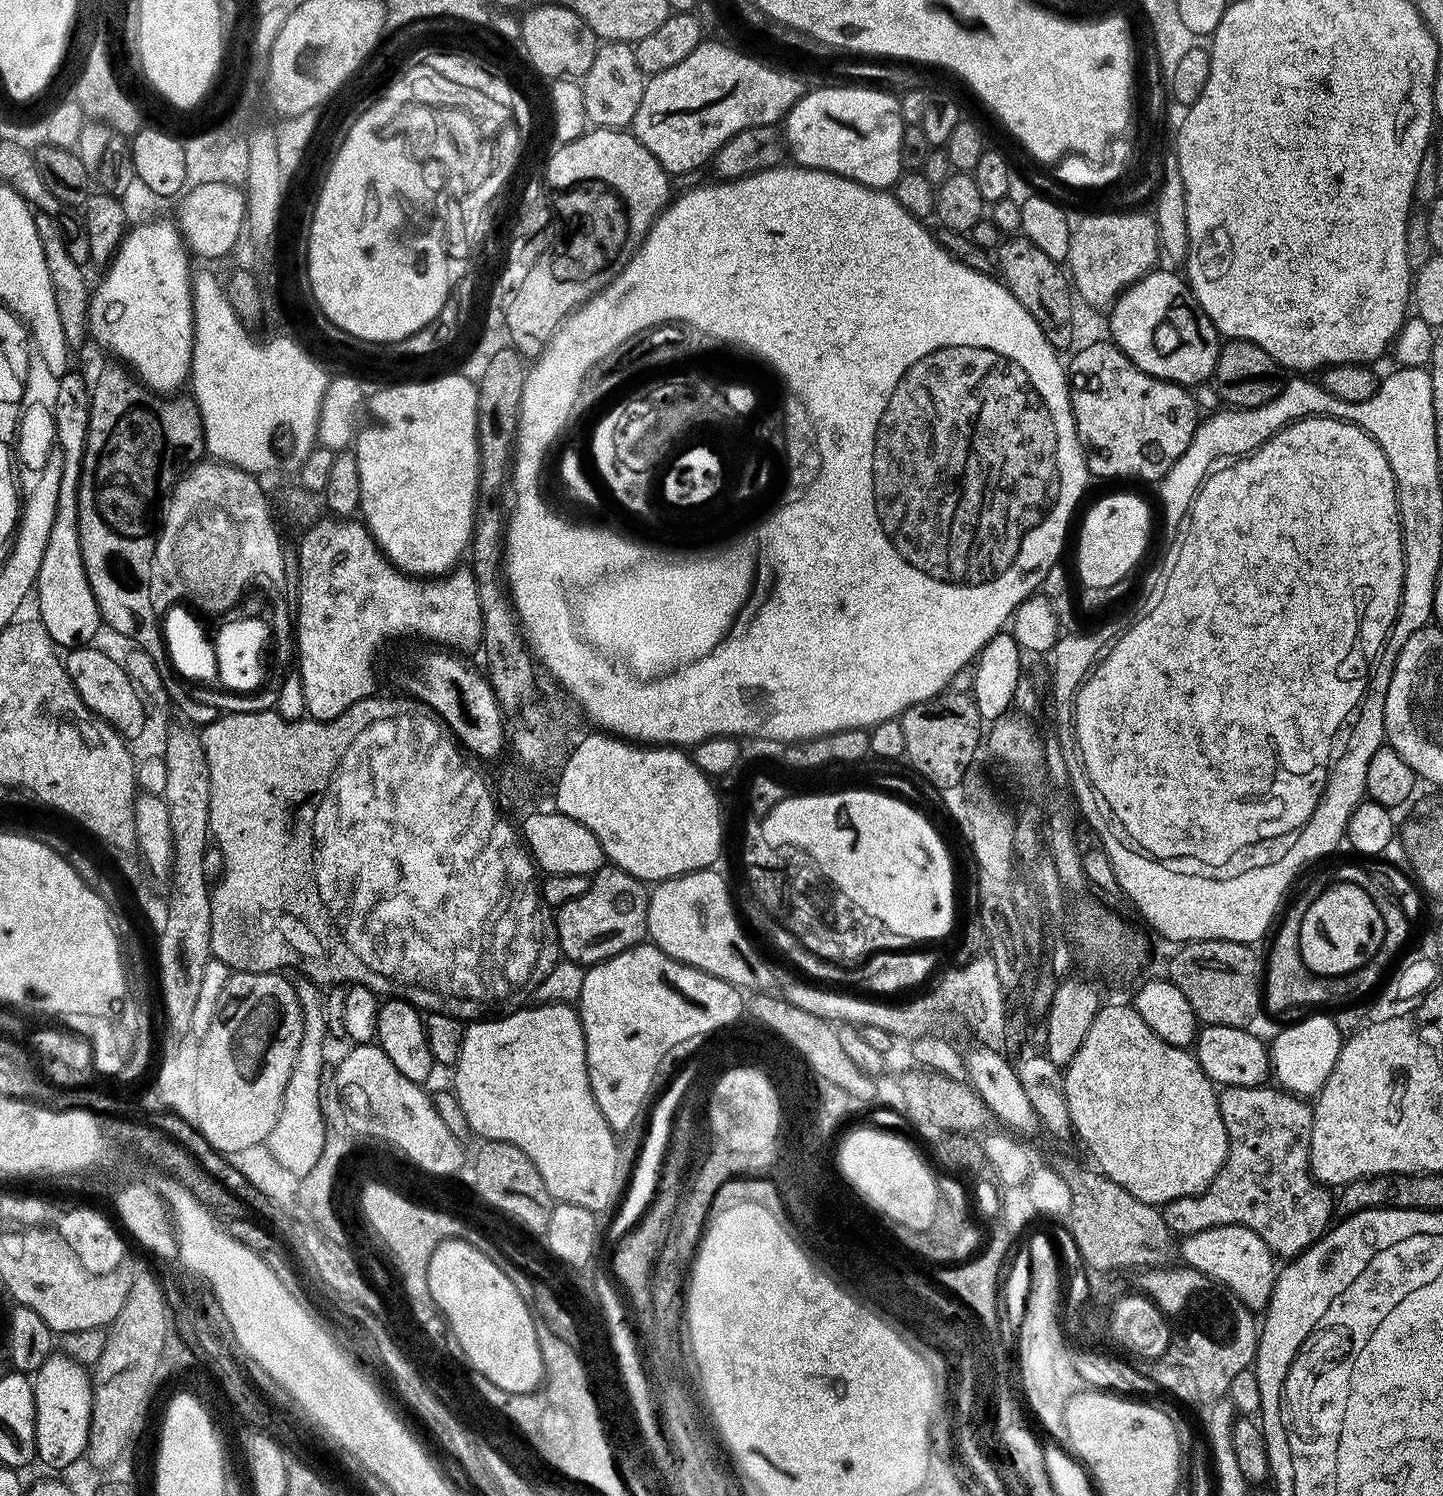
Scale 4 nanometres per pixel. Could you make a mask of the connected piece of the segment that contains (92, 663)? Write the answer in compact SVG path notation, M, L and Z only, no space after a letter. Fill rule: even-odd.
M83 646L75 647L67 653L66 667L82 702L95 716L100 716L125 738L138 735L145 722L146 704L122 665L111 661L92 646Z

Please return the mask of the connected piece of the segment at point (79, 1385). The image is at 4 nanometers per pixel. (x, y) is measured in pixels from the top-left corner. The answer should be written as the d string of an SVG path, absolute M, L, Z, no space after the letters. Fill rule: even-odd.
M53 1354L35 1372L32 1389L36 1403L36 1460L48 1468L63 1470L81 1459L88 1448L92 1412L92 1377L89 1369L69 1356Z

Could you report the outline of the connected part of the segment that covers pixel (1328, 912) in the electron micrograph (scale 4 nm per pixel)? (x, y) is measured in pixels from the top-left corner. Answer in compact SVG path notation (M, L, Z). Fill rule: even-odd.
M1336 882L1334 884L1333 888L1326 889L1321 896L1315 897L1313 895L1311 897L1308 909L1306 910L1306 918L1302 918L1302 926L1300 927L1300 957L1302 958L1305 969L1307 969L1309 973L1315 974L1320 978L1332 978L1328 976L1340 976L1340 978L1344 978L1347 977L1348 973L1358 971L1359 968L1364 967L1368 961L1376 959L1376 955L1378 954L1379 948L1382 946L1383 942L1384 918L1378 912L1378 906L1375 905L1370 894L1368 894L1366 890L1360 889L1358 885L1352 883Z

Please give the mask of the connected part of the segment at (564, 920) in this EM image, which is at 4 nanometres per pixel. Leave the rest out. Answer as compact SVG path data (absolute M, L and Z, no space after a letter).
M615 866L601 868L591 877L589 889L581 897L555 909L556 933L563 959L591 966L645 943L649 893L645 881L637 880L630 873Z

